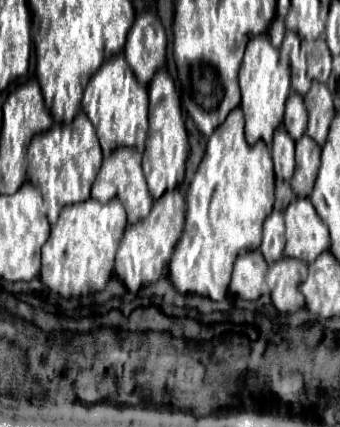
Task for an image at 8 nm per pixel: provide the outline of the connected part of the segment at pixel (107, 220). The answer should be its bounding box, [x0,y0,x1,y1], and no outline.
[42,199,126,299]

